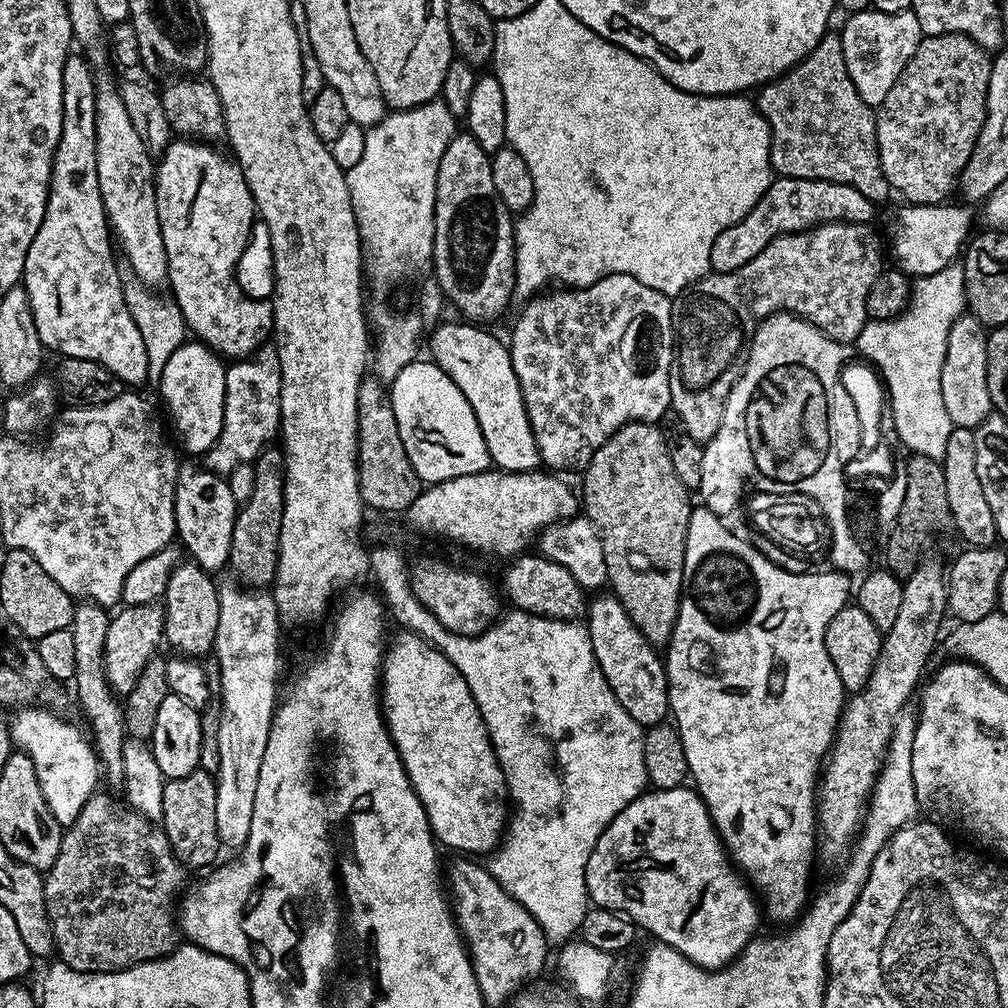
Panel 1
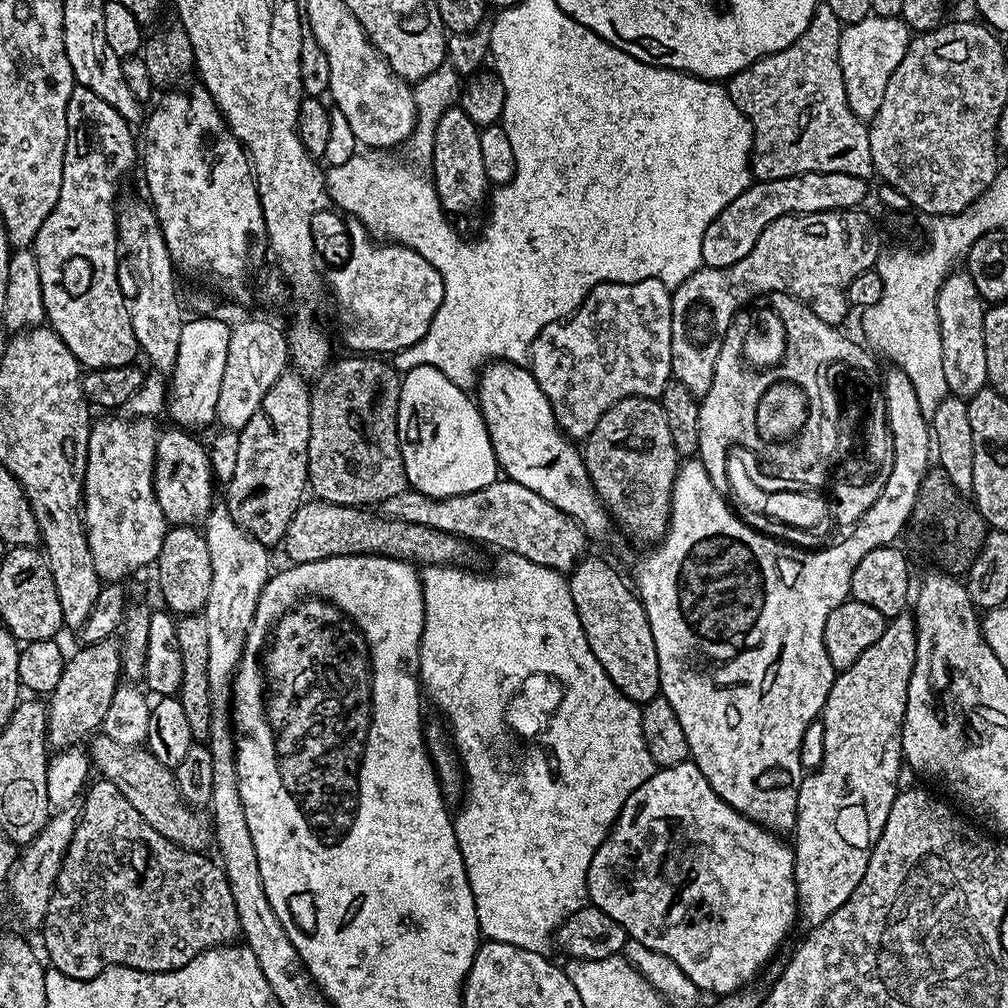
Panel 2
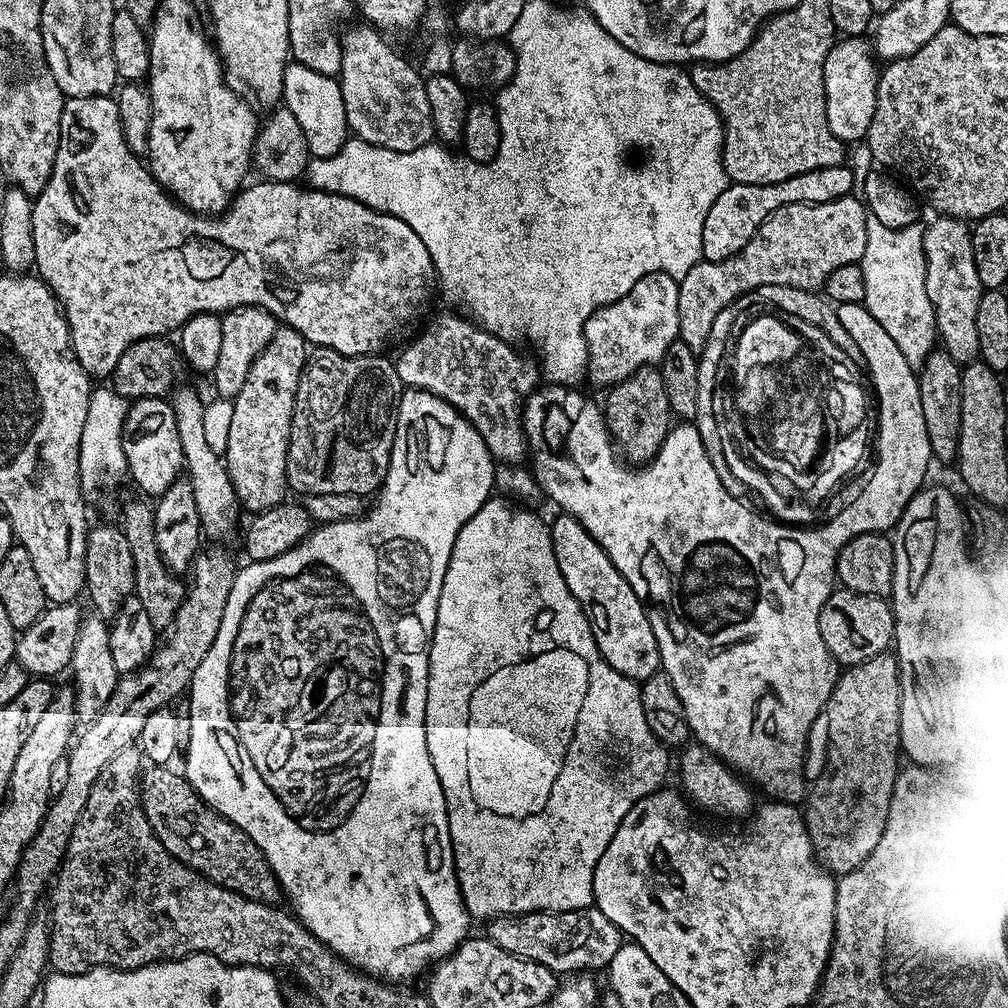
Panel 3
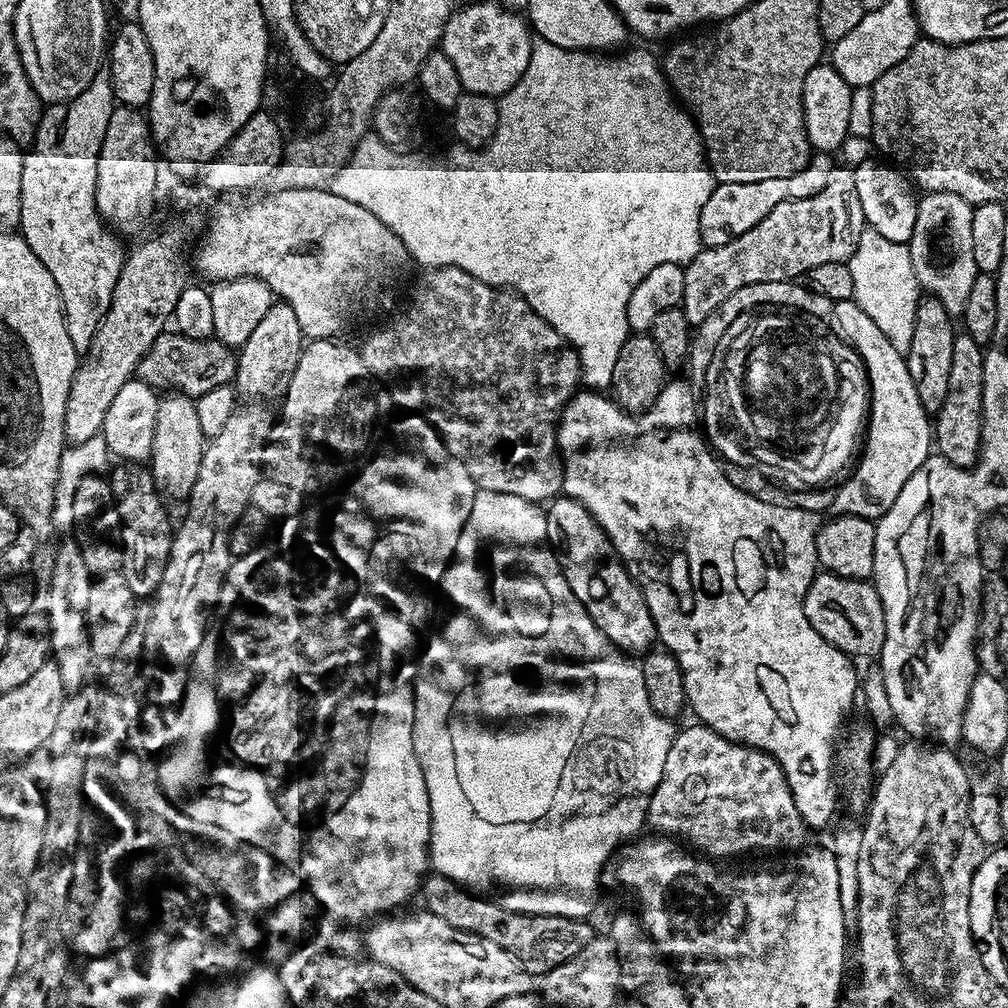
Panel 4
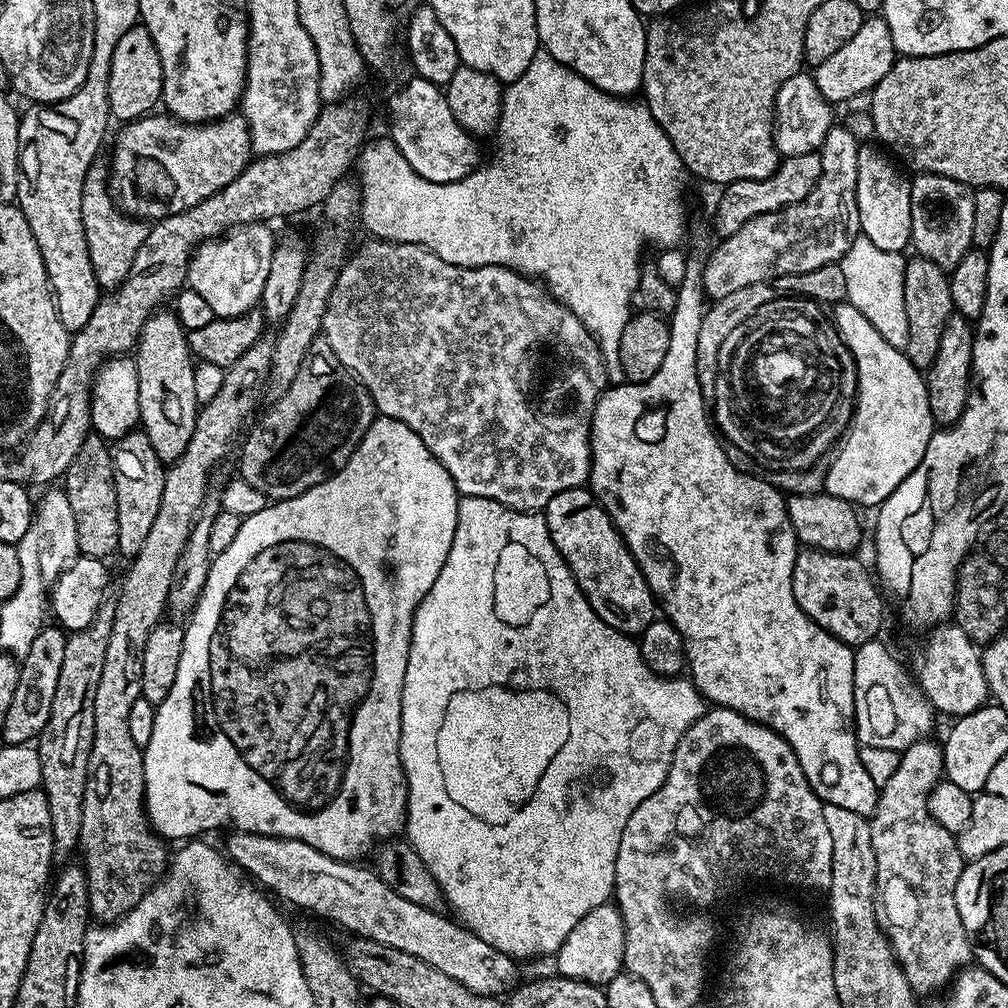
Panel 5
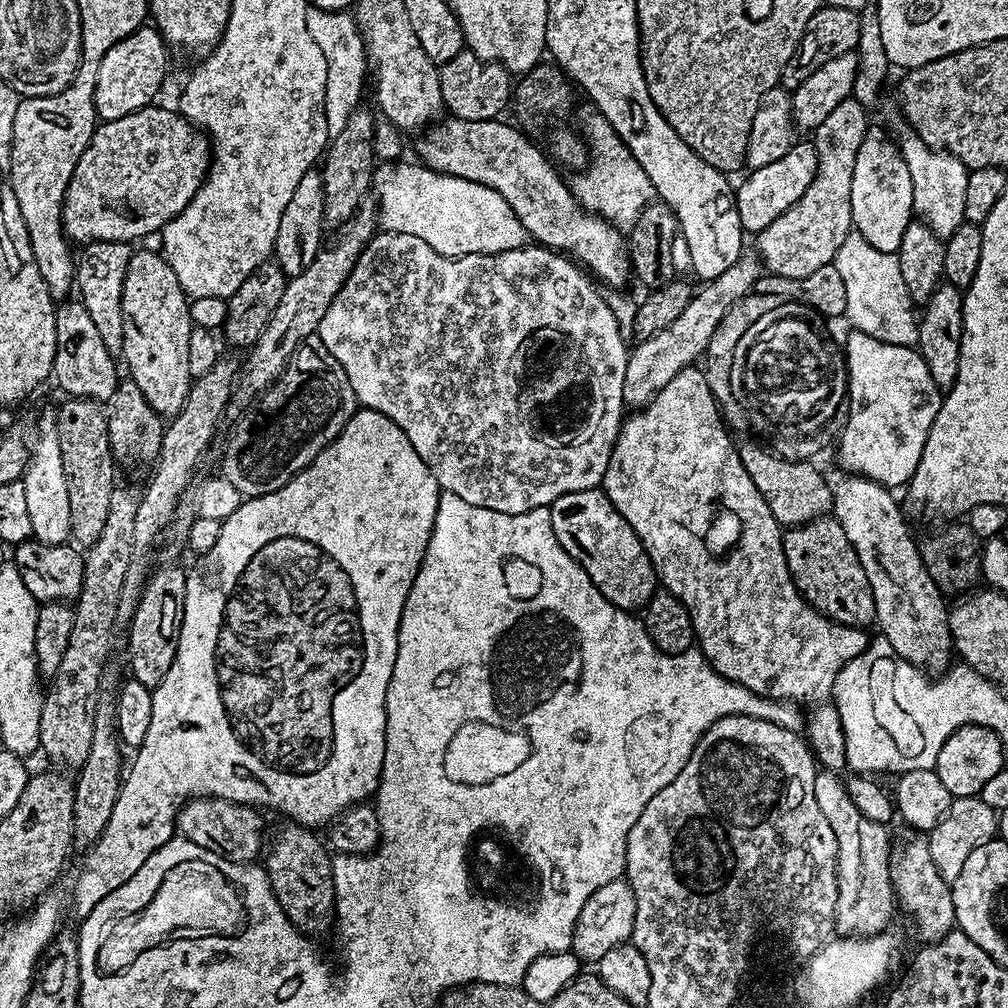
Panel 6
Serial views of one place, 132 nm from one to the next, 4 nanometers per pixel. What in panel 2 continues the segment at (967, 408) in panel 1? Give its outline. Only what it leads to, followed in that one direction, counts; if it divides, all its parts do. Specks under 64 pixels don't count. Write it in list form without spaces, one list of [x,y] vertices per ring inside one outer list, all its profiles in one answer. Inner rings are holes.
[[[953,270],[942,282],[938,290],[938,330],[942,338],[942,371],[946,374],[946,386],[949,393],[965,398],[978,394],[988,382],[986,374],[986,337],[982,327],[986,301],[978,294],[978,286],[974,286],[974,278],[966,270]]]

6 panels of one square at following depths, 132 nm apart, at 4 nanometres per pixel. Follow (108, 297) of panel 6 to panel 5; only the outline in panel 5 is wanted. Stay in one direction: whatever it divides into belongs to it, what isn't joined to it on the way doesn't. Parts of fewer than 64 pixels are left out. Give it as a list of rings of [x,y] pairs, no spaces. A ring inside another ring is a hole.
[[[100,162],[93,163],[82,182],[82,230],[86,238],[86,250],[90,250],[90,266],[94,266],[94,278],[101,289],[115,290],[130,274],[130,266],[134,266],[134,258],[142,242],[146,242],[149,225],[145,221],[127,216],[122,209],[116,207],[110,187],[110,172]]]

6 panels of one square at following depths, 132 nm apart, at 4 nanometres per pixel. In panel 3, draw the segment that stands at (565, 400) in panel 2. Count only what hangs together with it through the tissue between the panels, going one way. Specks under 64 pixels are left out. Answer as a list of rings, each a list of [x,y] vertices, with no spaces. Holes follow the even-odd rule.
[[[665,272],[646,274],[646,278],[638,278],[634,286],[622,298],[602,306],[590,318],[584,327],[584,337],[588,343],[588,366],[586,380],[597,384],[601,390],[607,390],[614,384],[621,384],[626,378],[630,378],[638,370],[659,365],[660,359],[666,354],[666,350],[679,337],[678,326],[678,290],[680,285],[677,277]]]

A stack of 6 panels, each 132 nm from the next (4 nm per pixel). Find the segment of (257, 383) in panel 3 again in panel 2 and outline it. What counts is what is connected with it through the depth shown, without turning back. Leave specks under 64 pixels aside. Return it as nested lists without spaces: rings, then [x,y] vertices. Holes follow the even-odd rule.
[[[286,370],[266,390],[254,418],[239,429],[238,463],[234,478],[226,481],[226,503],[230,518],[246,534],[266,546],[279,545],[290,518],[305,503],[308,487],[308,443],[310,442],[310,384],[301,373]]]

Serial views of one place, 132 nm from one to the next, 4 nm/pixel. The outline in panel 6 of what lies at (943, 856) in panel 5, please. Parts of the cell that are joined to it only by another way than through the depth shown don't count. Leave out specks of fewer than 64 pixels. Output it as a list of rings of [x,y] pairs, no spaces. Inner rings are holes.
[[[927,839],[908,840],[900,849],[890,856],[888,869],[892,879],[892,890],[896,893],[899,907],[905,908],[912,915],[912,924],[921,936],[921,941],[941,940],[947,932],[953,931],[956,924],[952,889],[949,881],[938,874],[938,866],[934,866],[934,858],[930,858],[930,846]]]

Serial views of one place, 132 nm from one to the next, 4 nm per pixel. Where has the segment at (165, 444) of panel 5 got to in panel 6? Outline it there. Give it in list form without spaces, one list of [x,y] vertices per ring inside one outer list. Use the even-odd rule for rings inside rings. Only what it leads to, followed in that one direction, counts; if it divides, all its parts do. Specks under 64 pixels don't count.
[[[133,251],[122,286],[122,360],[128,363],[127,375],[138,386],[138,390],[142,390],[160,417],[176,416],[186,402],[186,394],[191,390],[194,379],[189,369],[189,343],[193,327],[189,297],[185,296],[167,260],[159,251]]]

